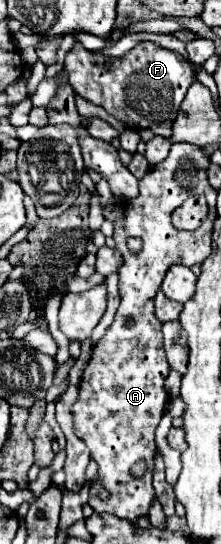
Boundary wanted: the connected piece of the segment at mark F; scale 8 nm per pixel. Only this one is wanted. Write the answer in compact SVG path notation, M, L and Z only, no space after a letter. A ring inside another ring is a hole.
M76 41L64 59L64 67L72 89L80 97L104 107L112 117L132 129L156 127L156 135L162 137L172 135L170 127L188 87L192 85L192 69L186 59L152 41L138 43L124 57L106 57L84 49L82 43Z

